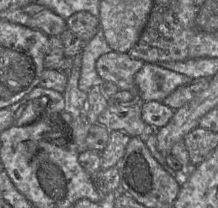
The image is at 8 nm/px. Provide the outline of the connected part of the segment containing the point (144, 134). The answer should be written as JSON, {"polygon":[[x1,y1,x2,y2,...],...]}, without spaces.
{"polygon":[[137,100,130,105,109,105,98,117,97,123,110,131,118,130,130,137,140,137,145,142,157,129,143,121,141,103]]}

